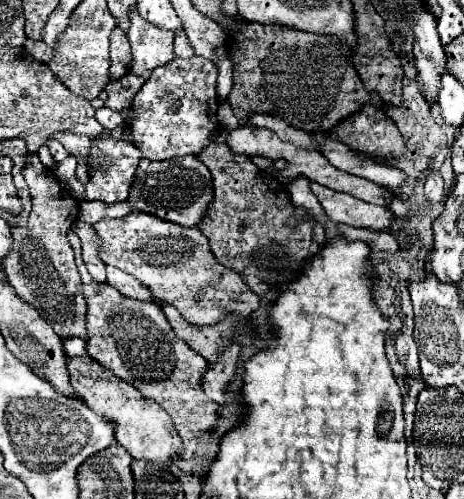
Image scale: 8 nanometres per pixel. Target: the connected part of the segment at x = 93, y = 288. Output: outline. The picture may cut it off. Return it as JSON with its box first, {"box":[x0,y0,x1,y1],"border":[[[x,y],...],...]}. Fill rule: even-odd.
{"box":[68,230,219,458],"border":[[[70,230],[68,240],[75,252],[75,262],[83,280],[83,298],[87,300],[87,352],[93,360],[109,368],[115,376],[135,386],[139,392],[149,394],[165,412],[171,416],[177,434],[183,440],[181,458],[193,458],[197,448],[197,438],[203,432],[209,432],[215,426],[219,406],[209,402],[201,388],[201,376],[207,370],[207,360],[201,354],[193,352],[169,326],[161,306],[155,302],[141,302],[121,296],[109,284],[95,282],[83,260],[81,260],[81,242]]]}

